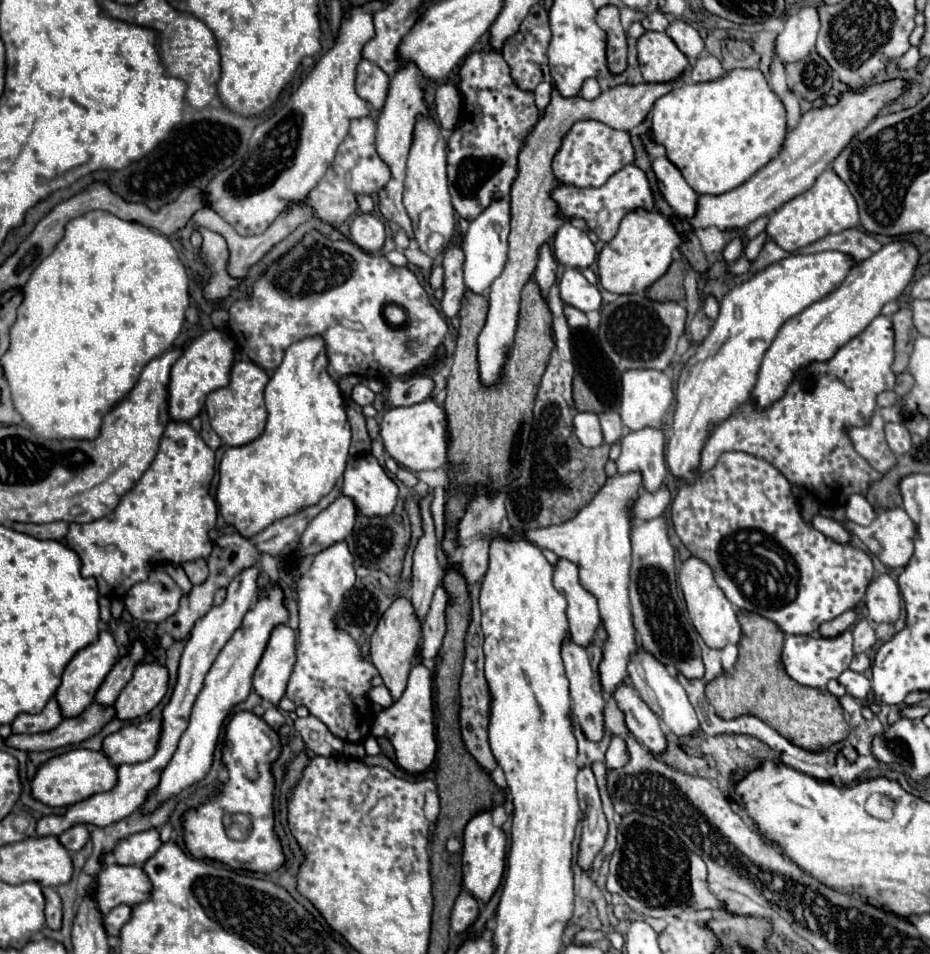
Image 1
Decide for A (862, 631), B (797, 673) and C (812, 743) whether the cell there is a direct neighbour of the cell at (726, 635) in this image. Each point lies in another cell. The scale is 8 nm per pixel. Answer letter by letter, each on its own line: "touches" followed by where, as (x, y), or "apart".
A: apart
B: apart
C: touches (740, 627)

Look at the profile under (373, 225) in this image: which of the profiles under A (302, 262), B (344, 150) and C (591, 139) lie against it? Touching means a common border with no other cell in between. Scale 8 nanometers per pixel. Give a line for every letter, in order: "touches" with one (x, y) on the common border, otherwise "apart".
A: touches (365, 250)
B: touches (351, 217)
C: apart

